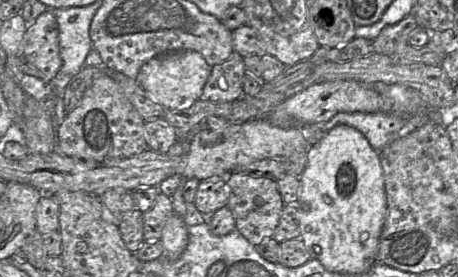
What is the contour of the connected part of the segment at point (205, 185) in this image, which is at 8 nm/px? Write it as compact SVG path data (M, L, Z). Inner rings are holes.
M211 178L200 182L193 203L203 215L210 216L227 205L229 194L226 178Z

